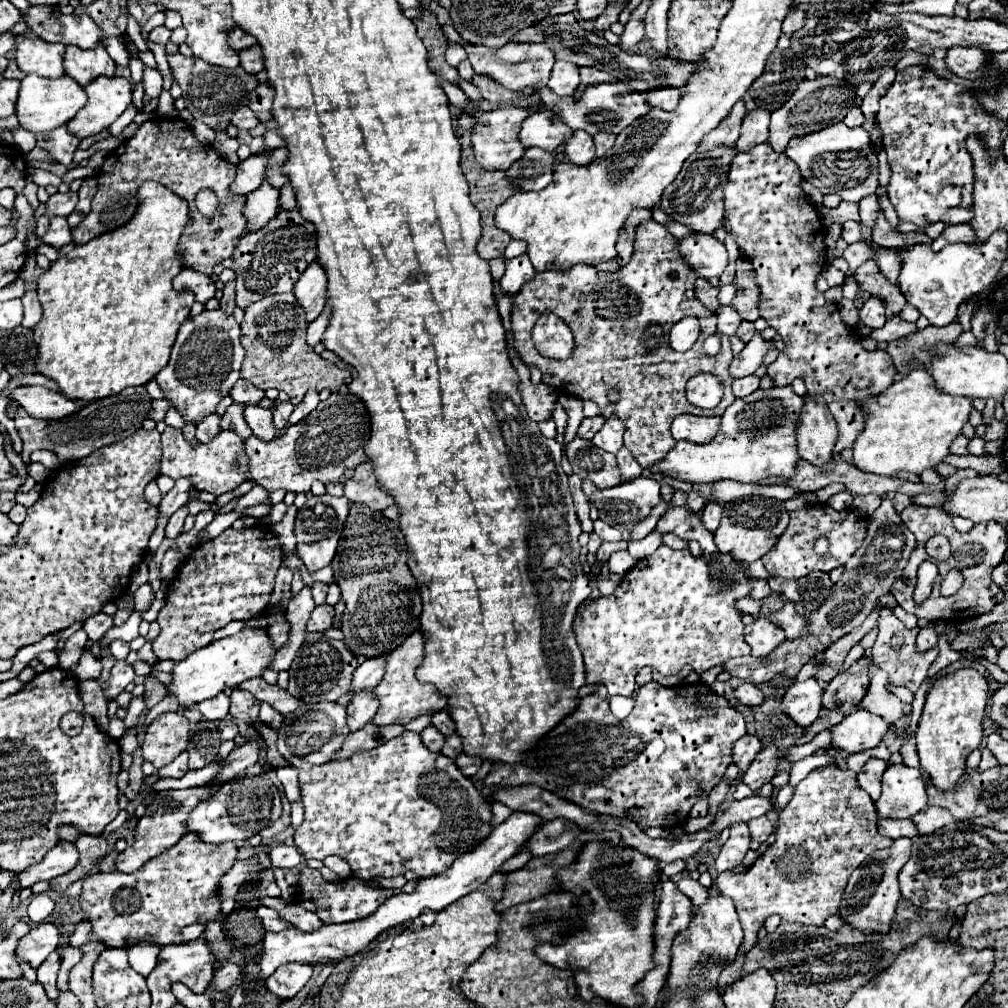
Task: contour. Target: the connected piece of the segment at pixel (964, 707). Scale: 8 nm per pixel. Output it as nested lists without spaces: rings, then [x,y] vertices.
[[[962,668],[934,682],[926,696],[924,712],[916,730],[916,746],[920,766],[940,790],[952,790],[958,778],[966,772],[966,756],[980,746],[982,718],[988,704],[988,682],[974,668]]]

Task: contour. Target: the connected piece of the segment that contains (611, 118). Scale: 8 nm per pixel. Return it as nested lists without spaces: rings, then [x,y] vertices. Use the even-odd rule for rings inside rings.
[[[616,82],[616,84],[598,84],[598,86],[588,86],[582,94],[582,98],[556,98],[552,90],[542,88],[536,92],[536,96],[544,98],[546,102],[552,102],[548,106],[550,112],[560,116],[572,130],[586,130],[588,134],[596,136],[598,132],[610,132],[610,134],[620,134],[624,128],[628,128],[636,118],[648,114],[650,106],[646,102],[644,92],[632,92],[624,90],[626,82]]]

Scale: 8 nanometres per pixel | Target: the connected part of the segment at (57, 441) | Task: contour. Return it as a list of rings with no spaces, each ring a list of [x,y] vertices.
[[[144,386],[126,388],[112,398],[104,398],[100,402],[90,402],[72,418],[64,418],[64,420],[56,422],[56,428],[50,428],[50,422],[40,422],[40,420],[30,418],[22,408],[18,408],[18,414],[14,420],[22,434],[22,460],[27,467],[30,454],[40,448],[54,452],[60,462],[74,462],[74,460],[86,458],[94,450],[108,446],[112,442],[120,442],[120,440],[128,438],[130,434],[134,434],[136,430],[140,430],[142,422],[148,418],[148,410],[150,410],[150,396]]]

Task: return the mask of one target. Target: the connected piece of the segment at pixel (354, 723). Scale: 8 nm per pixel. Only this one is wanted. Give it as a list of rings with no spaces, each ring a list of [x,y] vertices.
[[[372,692],[354,694],[354,698],[348,704],[348,718],[346,724],[350,732],[362,730],[376,714],[376,698],[372,698]]]

